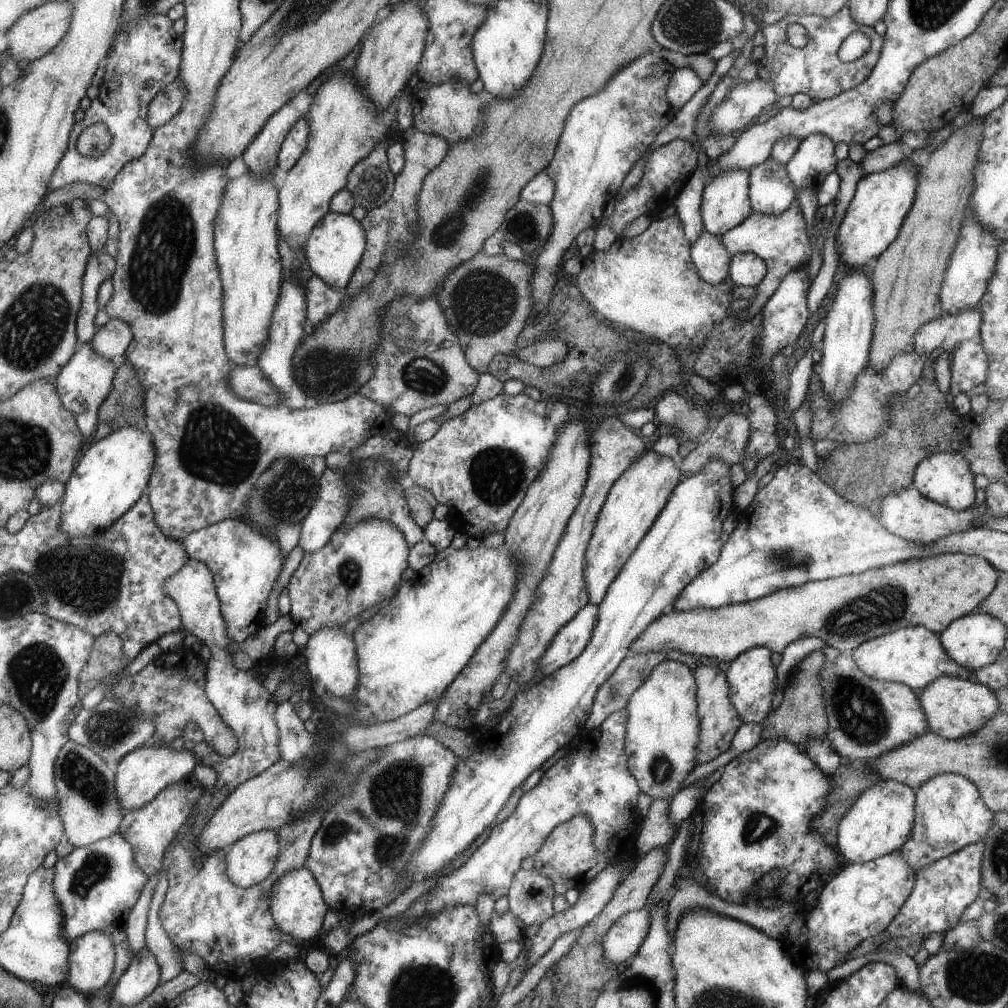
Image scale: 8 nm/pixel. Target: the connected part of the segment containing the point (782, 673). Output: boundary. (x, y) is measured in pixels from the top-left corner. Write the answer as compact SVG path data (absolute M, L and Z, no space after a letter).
M805 637L794 640L786 646L785 652L782 652L782 662L778 666L778 686L787 682L789 673L800 664L806 656L815 651L821 651L826 647L824 640L817 637Z

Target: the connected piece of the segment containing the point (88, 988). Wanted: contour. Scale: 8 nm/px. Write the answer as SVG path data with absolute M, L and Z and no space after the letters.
M88 932L70 945L66 984L84 996L99 994L113 978L114 942L106 932Z

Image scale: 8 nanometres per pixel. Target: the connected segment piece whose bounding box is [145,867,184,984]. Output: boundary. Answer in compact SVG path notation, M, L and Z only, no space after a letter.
M163 867L156 890L154 890L150 910L148 911L147 928L145 931L145 946L160 962L161 984L173 980L180 972L184 971L180 964L182 956L178 952L178 947L172 943L172 940L170 940L160 923L159 913L166 892L168 892L168 878L166 878L166 870Z

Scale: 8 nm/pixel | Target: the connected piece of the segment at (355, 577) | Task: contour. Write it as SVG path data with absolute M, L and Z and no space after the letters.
M372 518L372 520L352 524L352 526L341 526L325 548L312 554L305 554L300 566L292 574L286 589L291 601L289 616L308 635L315 634L322 628L344 627L348 621L360 616L367 609L394 598L400 586L400 574L409 567L408 559L406 537L388 520Z

